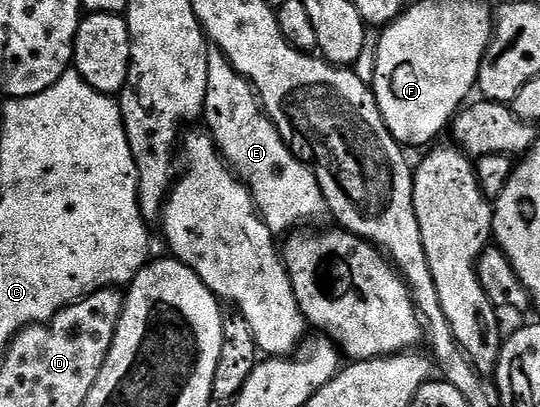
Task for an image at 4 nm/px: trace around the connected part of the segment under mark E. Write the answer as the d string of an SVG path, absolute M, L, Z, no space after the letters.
M214 47L209 49L203 124L206 124L204 127L213 137L213 143L226 165L252 194L253 205L261 213L261 220L275 234L288 234L308 225L305 224L308 220L326 215L323 190L312 167L306 161L299 160L286 146L279 130L265 115L252 84L244 80L231 66L229 59Z

